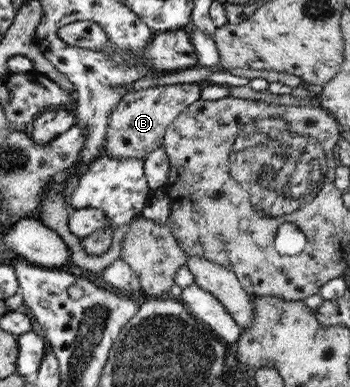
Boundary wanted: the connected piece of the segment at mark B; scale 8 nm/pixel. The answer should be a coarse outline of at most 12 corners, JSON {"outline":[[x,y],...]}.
{"outline":[[203,83],[125,94],[103,155],[145,160]]}

